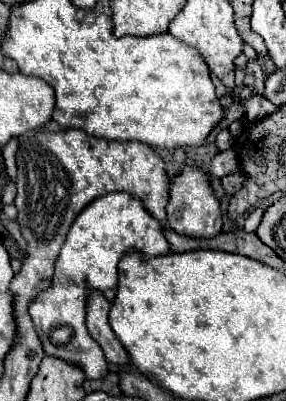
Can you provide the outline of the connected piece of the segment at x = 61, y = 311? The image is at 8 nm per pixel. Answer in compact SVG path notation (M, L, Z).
M106 193L90 203L68 231L68 239L56 259L50 289L38 293L30 303L30 317L46 355L78 363L88 379L108 373L108 363L98 343L90 337L84 315L90 289L104 293L118 283L118 261L126 251L138 251L142 259L170 253L162 225L142 207L142 201L128 193Z

